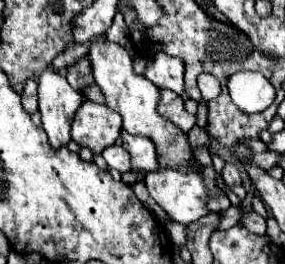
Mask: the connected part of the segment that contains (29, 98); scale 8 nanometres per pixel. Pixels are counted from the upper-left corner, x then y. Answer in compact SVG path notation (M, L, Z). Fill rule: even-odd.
M27 80L21 98L23 98L23 108L25 108L29 114L37 112L37 82L35 82L35 80Z

